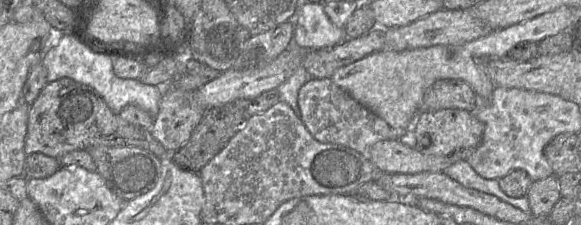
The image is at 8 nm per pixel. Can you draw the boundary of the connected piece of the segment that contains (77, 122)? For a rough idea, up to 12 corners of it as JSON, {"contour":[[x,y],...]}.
{"contour":[[48,82],[29,107],[26,155],[96,146],[172,159],[92,87]]}

